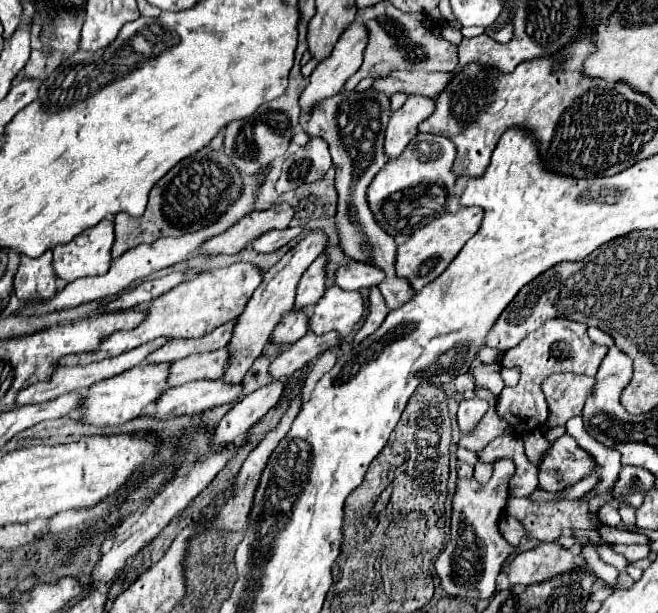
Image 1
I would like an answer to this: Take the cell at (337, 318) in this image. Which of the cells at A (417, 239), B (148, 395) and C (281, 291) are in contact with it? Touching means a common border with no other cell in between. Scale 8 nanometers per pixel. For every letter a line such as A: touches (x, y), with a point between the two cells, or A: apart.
A: apart
B: apart
C: apart

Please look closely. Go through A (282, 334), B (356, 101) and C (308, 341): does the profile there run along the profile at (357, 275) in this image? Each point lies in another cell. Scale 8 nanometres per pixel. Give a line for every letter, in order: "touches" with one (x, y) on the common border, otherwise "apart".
A: apart
B: touches (374, 266)
C: apart

